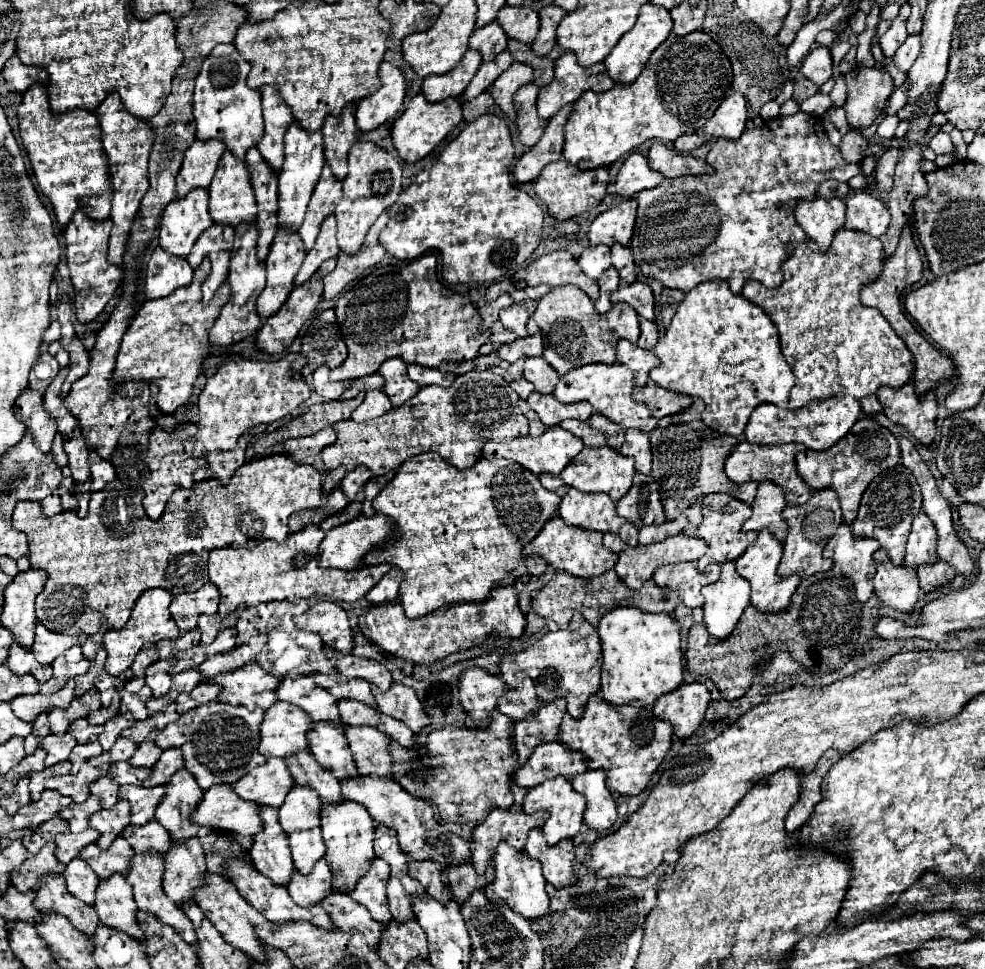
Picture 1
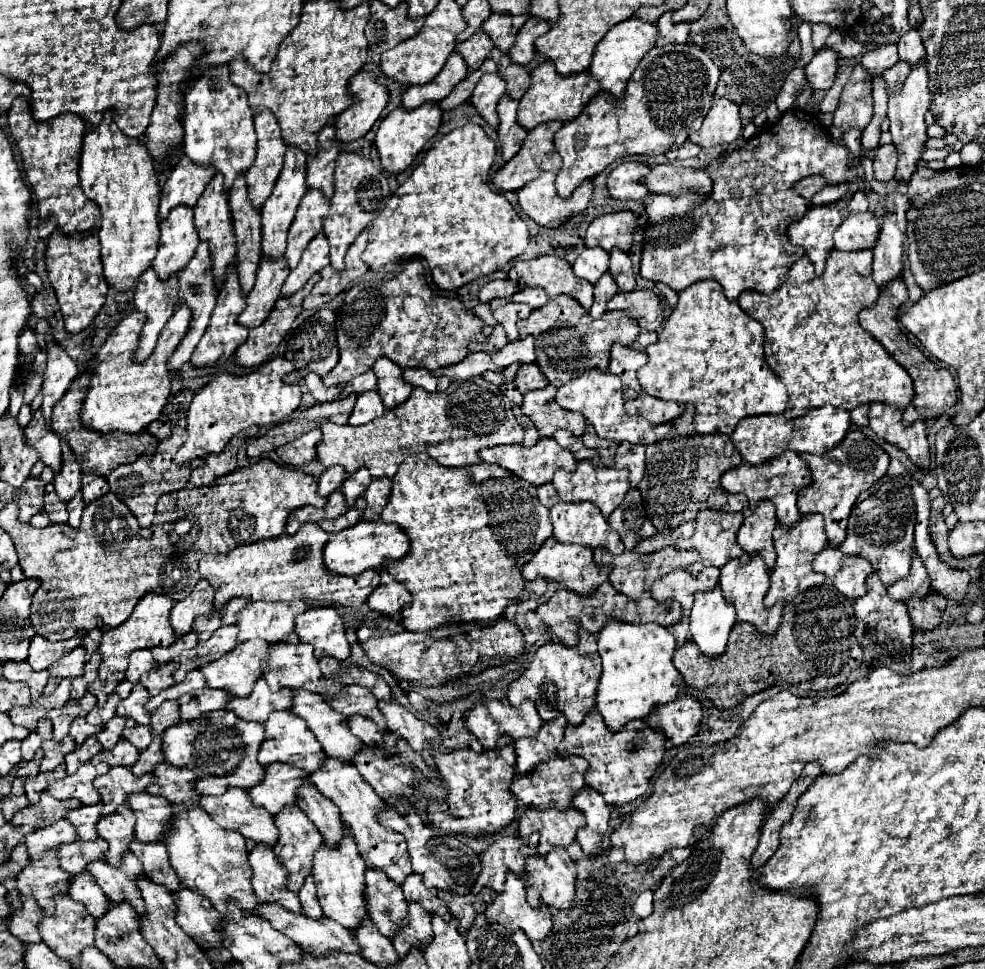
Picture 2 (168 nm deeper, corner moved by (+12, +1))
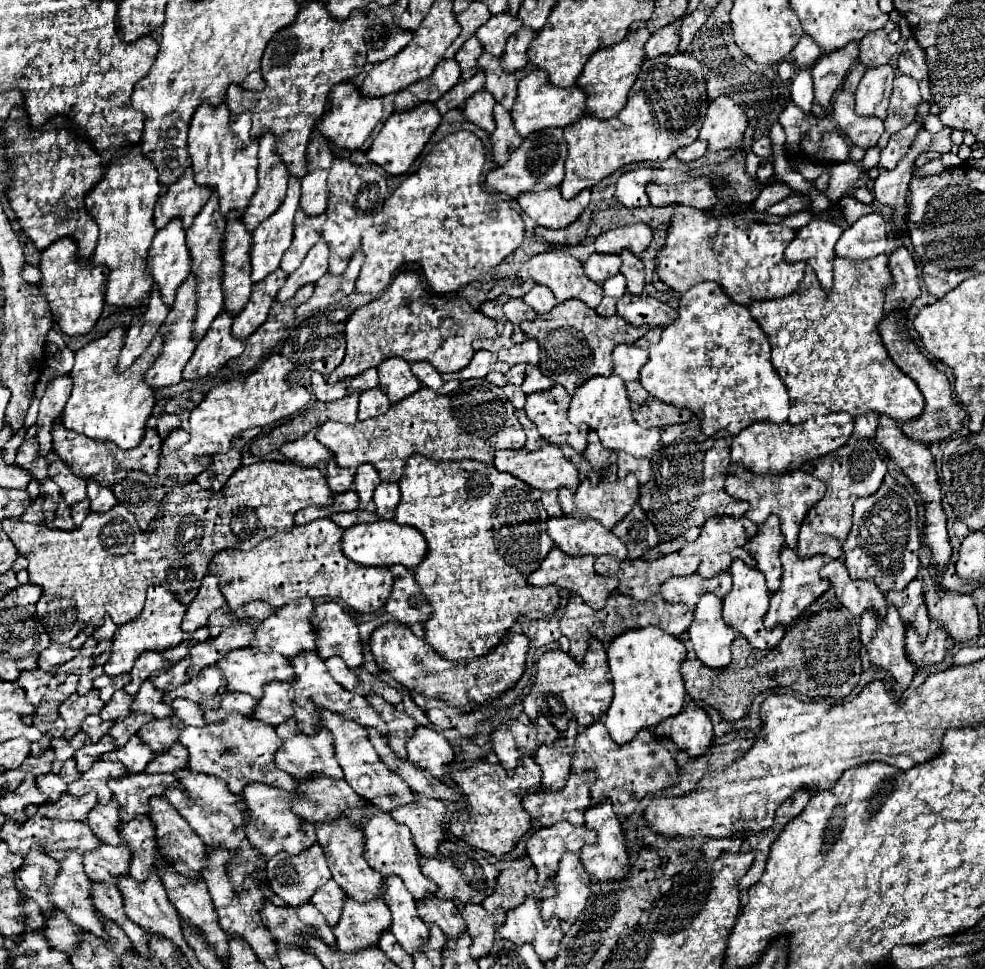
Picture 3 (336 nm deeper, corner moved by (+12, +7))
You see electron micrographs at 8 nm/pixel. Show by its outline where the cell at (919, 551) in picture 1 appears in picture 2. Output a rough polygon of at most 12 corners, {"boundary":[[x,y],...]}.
{"boundary":[[913,549],[911,571],[903,581],[889,585],[897,601],[925,597],[929,591],[927,569]]}

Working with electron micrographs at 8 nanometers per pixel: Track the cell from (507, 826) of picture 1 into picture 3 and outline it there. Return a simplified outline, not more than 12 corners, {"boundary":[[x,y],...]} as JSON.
{"boundary":[[525,857],[509,861],[483,907],[511,911],[543,897],[537,871]]}

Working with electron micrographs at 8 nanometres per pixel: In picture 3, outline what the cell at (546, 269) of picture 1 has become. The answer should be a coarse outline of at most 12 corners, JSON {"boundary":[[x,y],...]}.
{"boundary":[[541,253],[523,263],[519,281],[531,277],[559,303],[581,299],[595,307],[603,287],[567,253]]}

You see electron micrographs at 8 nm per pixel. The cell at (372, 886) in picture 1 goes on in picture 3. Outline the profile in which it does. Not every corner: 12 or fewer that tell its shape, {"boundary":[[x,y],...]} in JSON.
{"boundary":[[385,877],[391,933],[409,953],[421,953],[429,927],[399,877]]}

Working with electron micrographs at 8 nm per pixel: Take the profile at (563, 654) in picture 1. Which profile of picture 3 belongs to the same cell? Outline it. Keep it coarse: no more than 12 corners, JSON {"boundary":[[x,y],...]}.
{"boundary":[[603,643],[581,665],[543,653],[523,707],[559,731],[607,713],[613,699]]}

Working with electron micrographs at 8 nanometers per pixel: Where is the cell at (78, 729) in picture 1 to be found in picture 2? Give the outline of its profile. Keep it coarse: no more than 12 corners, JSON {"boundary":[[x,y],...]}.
{"boundary":[[77,717],[69,735],[80,746],[89,736],[97,734],[103,725],[90,725]]}

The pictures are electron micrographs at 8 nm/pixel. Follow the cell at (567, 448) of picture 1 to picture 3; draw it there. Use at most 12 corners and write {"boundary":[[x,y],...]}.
{"boundary":[[559,447],[493,451],[495,469],[539,491],[581,483]]}

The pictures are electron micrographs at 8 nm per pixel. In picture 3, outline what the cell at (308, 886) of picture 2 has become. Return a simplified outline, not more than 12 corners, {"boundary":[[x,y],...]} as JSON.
{"boundary":[[331,879],[313,895],[329,927],[341,917],[347,893]]}

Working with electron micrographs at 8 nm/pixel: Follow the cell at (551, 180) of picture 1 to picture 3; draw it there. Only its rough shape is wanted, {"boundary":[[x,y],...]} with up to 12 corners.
{"boundary":[[559,189],[525,193],[519,207],[537,225],[563,229],[577,221],[589,191],[565,201]]}

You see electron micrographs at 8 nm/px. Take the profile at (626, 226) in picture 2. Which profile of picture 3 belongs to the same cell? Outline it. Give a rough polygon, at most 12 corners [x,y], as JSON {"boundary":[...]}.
{"boundary":[[645,223],[611,229],[595,239],[597,253],[641,255],[653,241]]}

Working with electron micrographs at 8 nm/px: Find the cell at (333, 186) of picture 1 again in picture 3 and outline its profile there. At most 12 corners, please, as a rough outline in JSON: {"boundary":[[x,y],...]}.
{"boundary":[[295,215],[295,237],[281,269],[291,275],[321,239],[325,215]]}

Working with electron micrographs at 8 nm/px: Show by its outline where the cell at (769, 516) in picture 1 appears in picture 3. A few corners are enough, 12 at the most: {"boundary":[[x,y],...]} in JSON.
{"boundary":[[771,515],[745,545],[769,593],[781,587],[785,537]]}

